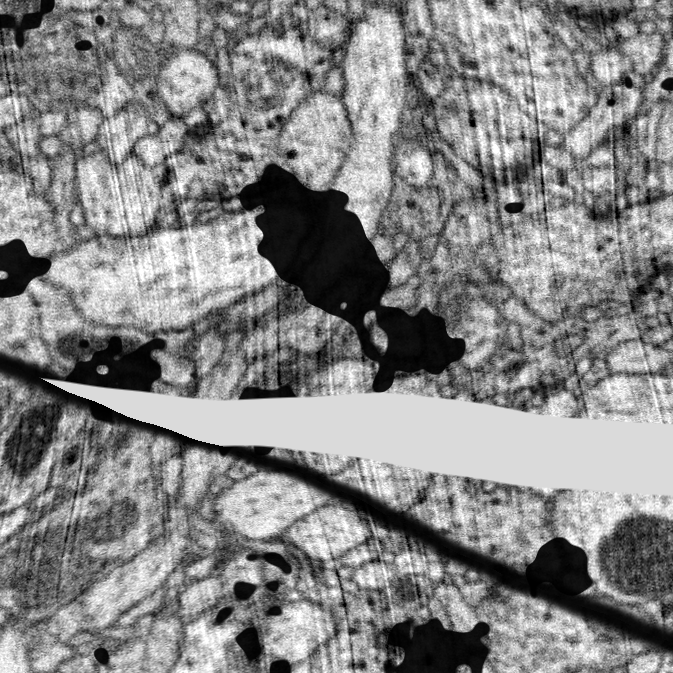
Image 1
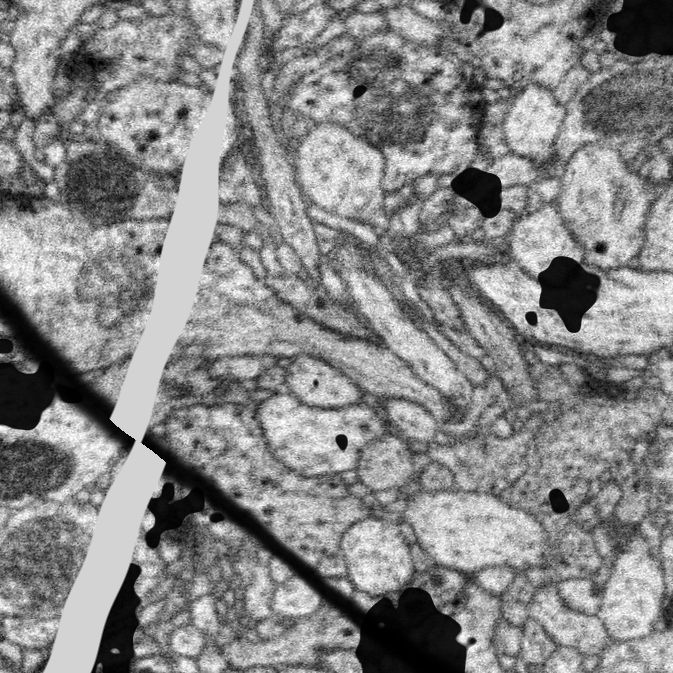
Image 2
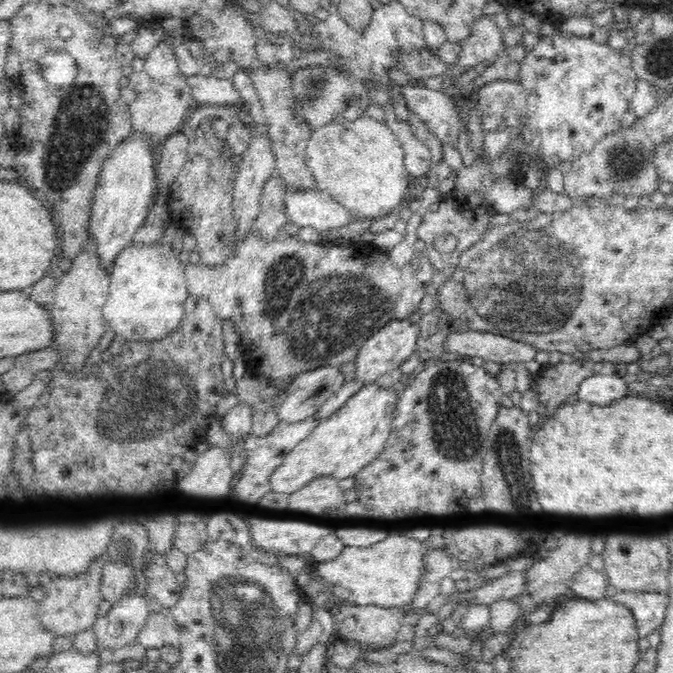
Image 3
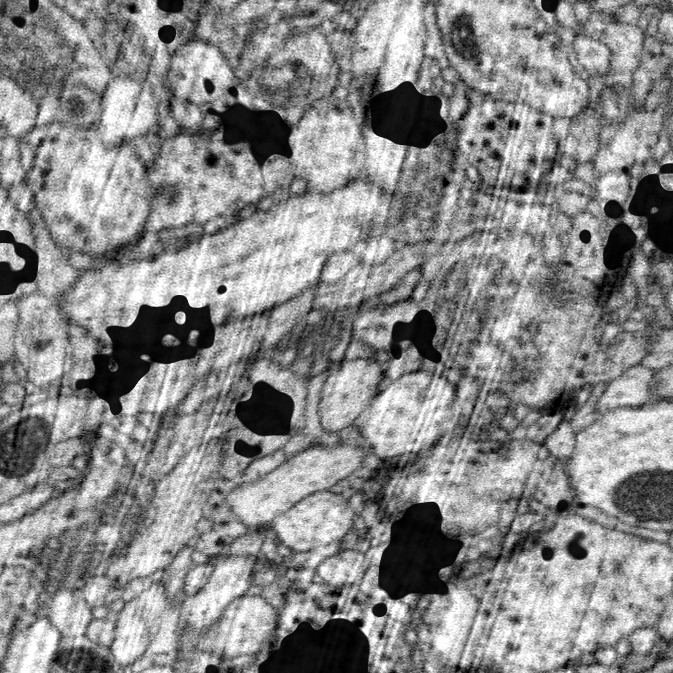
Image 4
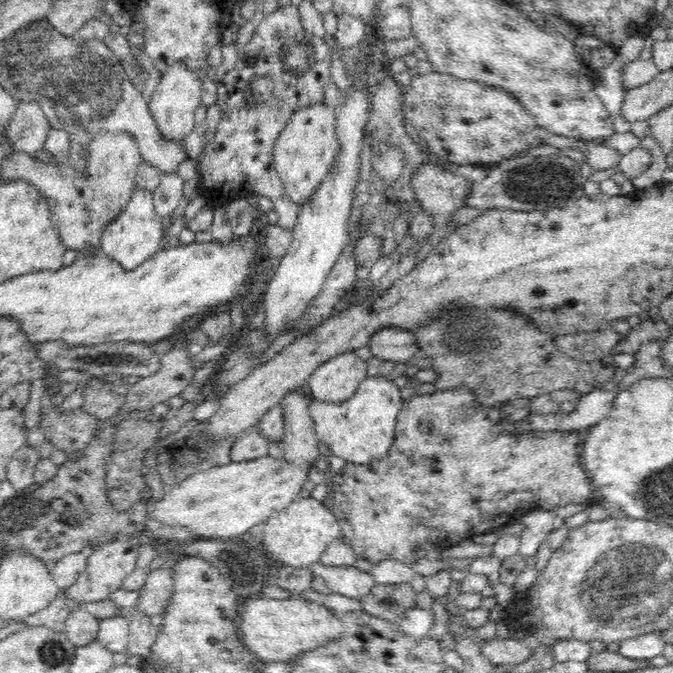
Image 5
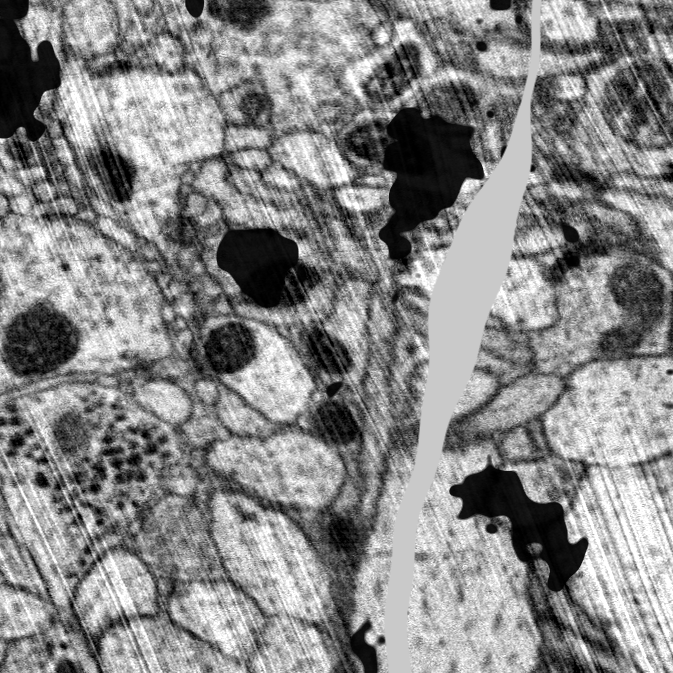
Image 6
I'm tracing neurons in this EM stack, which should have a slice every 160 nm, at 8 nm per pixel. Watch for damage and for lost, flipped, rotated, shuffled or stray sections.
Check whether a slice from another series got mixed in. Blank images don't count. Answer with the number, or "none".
6

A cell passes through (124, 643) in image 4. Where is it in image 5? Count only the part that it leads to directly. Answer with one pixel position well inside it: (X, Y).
(90, 662)

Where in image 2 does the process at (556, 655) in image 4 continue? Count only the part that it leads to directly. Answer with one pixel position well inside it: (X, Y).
(46, 561)

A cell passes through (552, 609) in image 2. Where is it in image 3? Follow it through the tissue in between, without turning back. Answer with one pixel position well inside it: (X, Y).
(68, 605)

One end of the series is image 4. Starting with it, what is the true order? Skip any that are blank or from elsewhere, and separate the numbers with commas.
4, 1, 5, 2, 3

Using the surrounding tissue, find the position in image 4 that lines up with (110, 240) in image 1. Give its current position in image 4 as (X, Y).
(87, 261)

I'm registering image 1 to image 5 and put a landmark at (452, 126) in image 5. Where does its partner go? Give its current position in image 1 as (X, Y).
(470, 122)

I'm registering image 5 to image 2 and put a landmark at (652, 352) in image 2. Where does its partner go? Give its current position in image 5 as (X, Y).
(28, 348)

